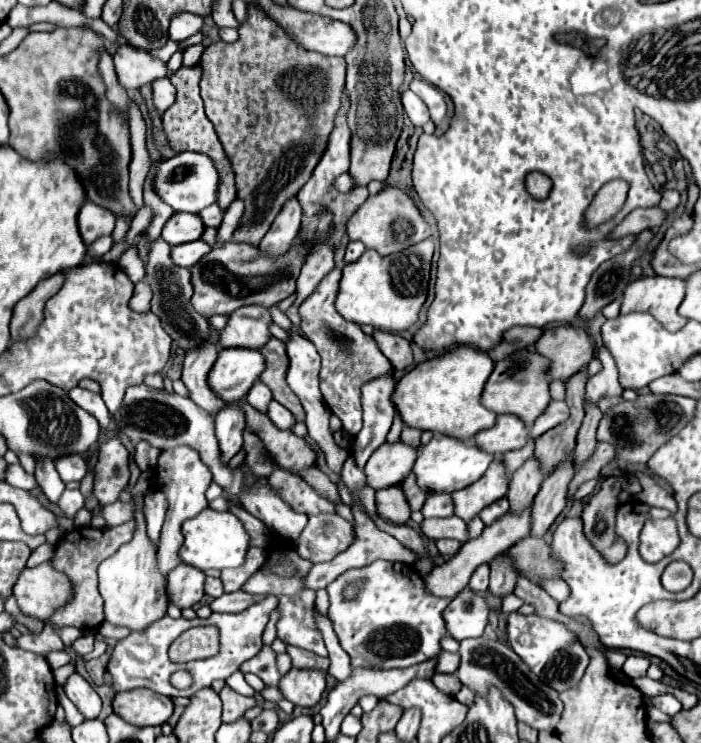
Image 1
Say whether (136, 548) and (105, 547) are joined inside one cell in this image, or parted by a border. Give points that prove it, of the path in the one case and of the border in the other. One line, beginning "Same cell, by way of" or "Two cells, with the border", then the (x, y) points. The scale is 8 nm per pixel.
Two cells, with the border (105, 621), (104, 601), (99, 591), (97, 571), (104, 560), (113, 556), (122, 544), (128, 543), (132, 539), (132, 534), (135, 530), (134, 519)

